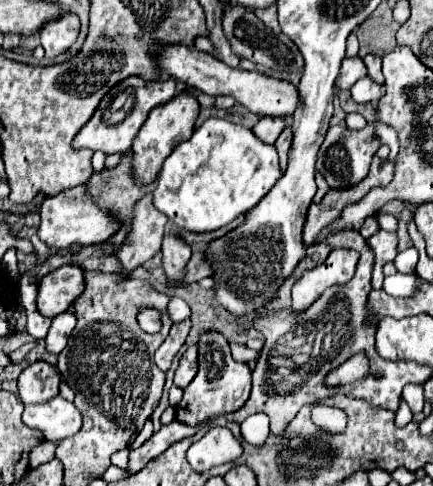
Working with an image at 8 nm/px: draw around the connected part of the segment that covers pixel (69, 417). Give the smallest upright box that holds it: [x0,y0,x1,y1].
[24,396,82,442]

